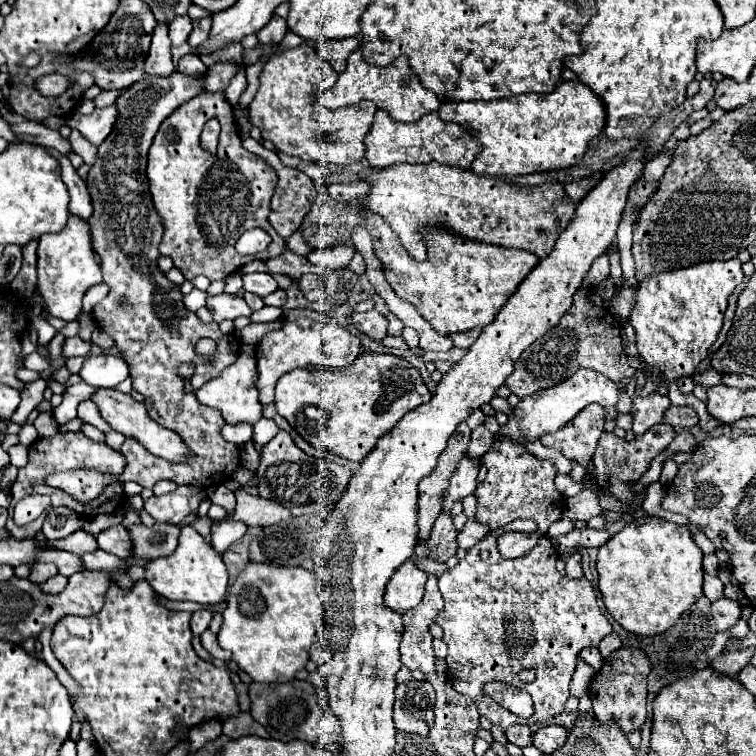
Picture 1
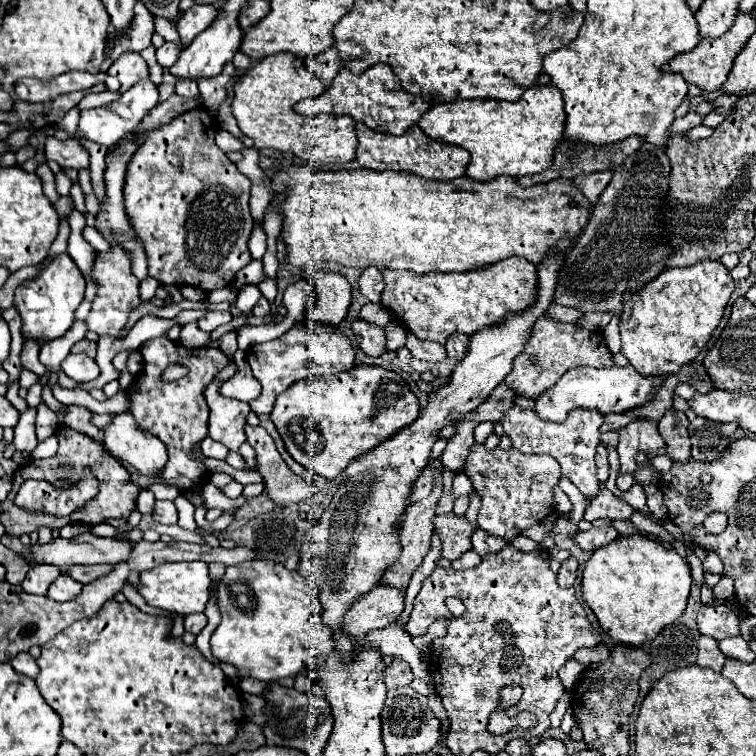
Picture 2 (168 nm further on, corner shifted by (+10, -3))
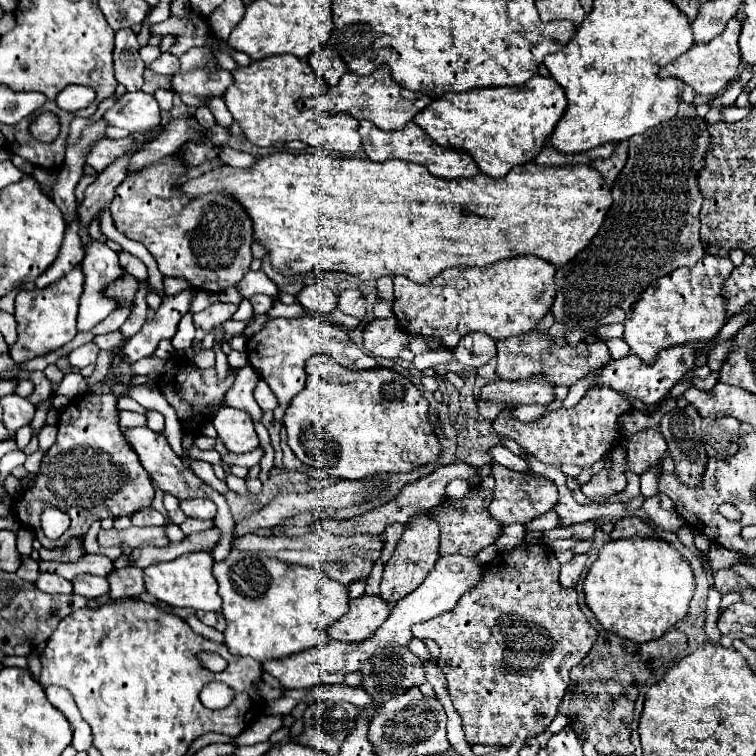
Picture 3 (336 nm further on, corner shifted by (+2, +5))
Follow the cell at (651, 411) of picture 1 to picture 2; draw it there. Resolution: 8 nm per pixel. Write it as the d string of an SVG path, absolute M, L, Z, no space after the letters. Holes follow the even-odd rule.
M638 417L620 431L620 441L618 441L618 455L620 455L620 471L622 473L634 473L636 471L636 455L638 451L646 453L656 453L664 449L664 439L658 433L656 421Z

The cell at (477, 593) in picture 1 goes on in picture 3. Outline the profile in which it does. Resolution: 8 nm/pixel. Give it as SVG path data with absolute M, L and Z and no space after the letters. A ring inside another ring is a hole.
M540 543L540 553L520 547L508 557L510 561L502 561L494 567L500 571L486 569L484 579L468 591L452 611L432 621L412 625L416 639L434 639L440 645L438 667L448 679L450 699L462 717L462 729L470 745L506 747L514 739L530 739L544 733L558 713L570 669L588 655L598 639L598 631L592 629L576 603L578 593L560 585L560 563L548 545Z

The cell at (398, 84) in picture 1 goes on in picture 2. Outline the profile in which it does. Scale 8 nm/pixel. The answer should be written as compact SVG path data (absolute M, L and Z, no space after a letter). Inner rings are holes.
M378 63L360 75L350 73L346 67L336 75L332 81L332 87L326 89L320 97L304 99L296 103L296 111L302 115L320 115L320 113L334 113L334 115L350 115L356 121L364 121L368 127L374 131L390 133L390 135L400 135L428 111L428 103L420 97L410 95L400 87L400 81L392 67L384 63Z

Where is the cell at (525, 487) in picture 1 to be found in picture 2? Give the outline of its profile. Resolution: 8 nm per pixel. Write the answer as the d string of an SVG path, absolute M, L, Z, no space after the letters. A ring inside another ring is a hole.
M472 445L464 473L482 499L478 525L490 535L514 539L526 527L546 519L554 509L552 487L558 485L560 465L550 455L526 455L516 449L486 449L484 445Z

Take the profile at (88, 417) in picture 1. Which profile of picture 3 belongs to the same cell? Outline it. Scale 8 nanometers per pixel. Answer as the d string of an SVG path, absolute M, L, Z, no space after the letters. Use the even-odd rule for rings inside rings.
M120 411L120 427L142 427L146 425L146 415L140 413L130 413L130 411Z

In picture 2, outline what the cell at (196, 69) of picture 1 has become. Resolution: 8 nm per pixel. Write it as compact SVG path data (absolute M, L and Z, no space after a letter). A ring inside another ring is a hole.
M176 79L176 91L180 95L192 95L196 97L198 95L198 85L194 79Z

